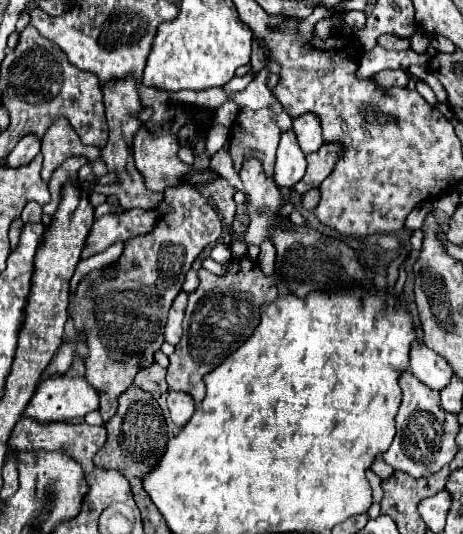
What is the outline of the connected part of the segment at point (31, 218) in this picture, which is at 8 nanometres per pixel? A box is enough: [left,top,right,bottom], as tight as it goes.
[21,201,51,227]

